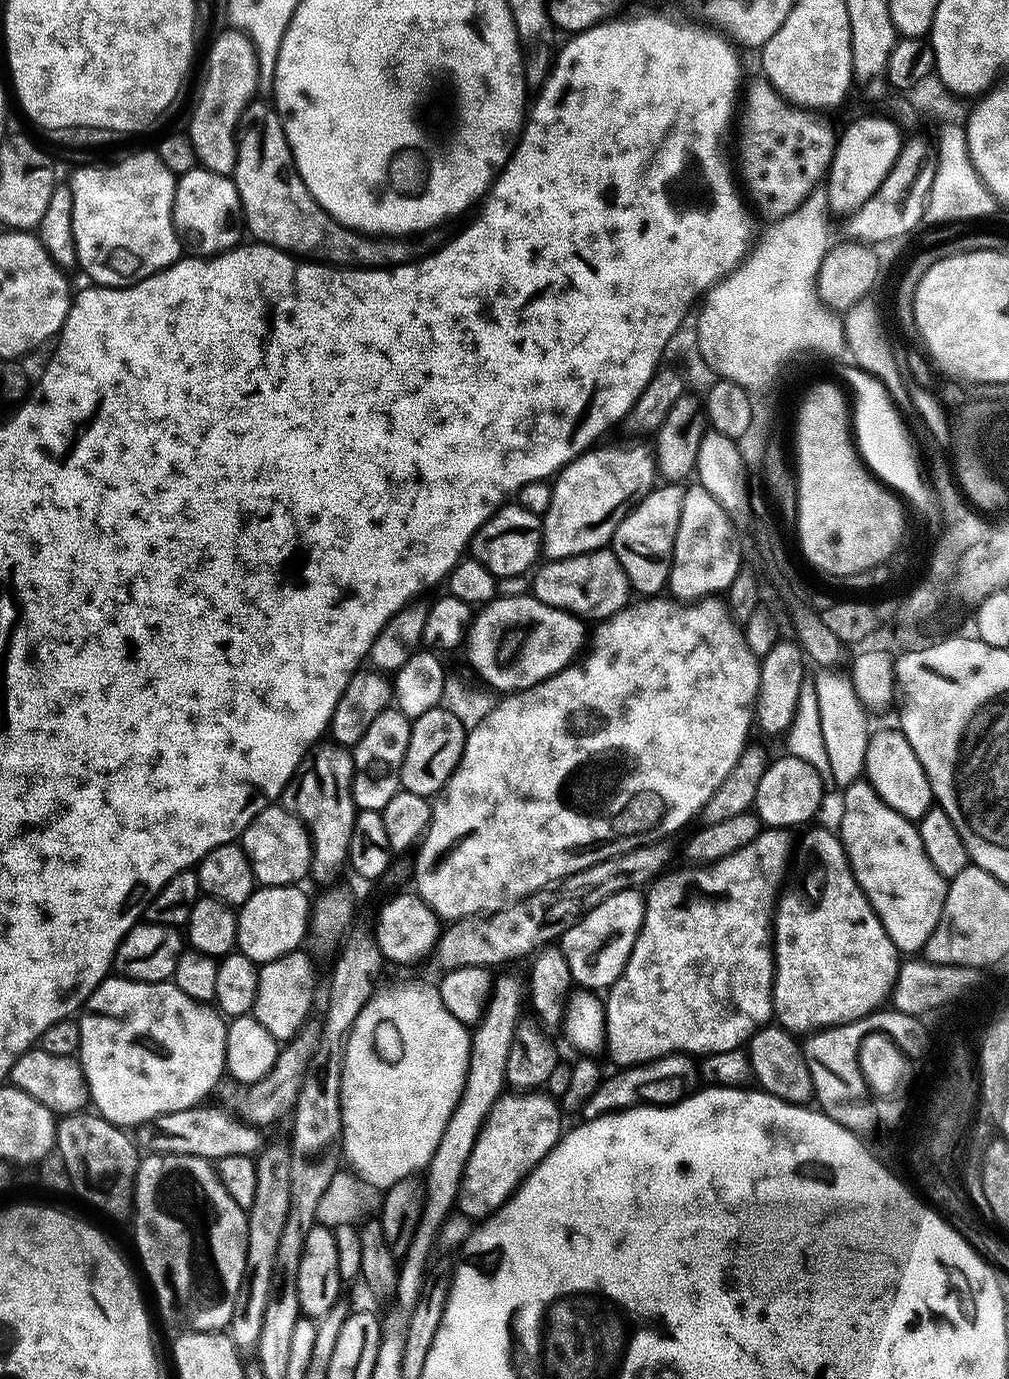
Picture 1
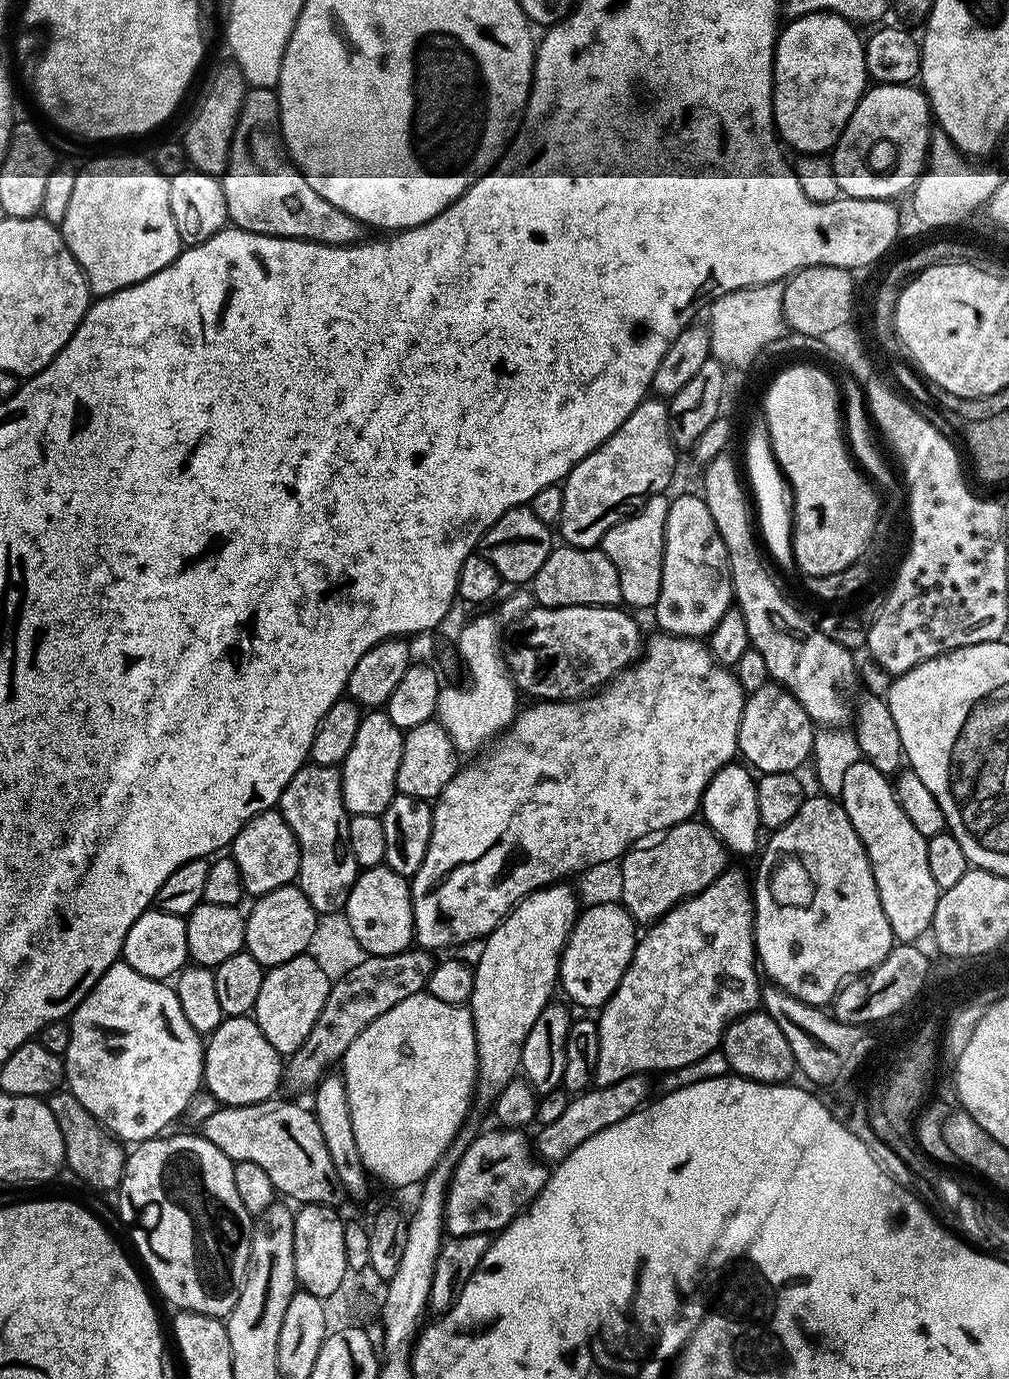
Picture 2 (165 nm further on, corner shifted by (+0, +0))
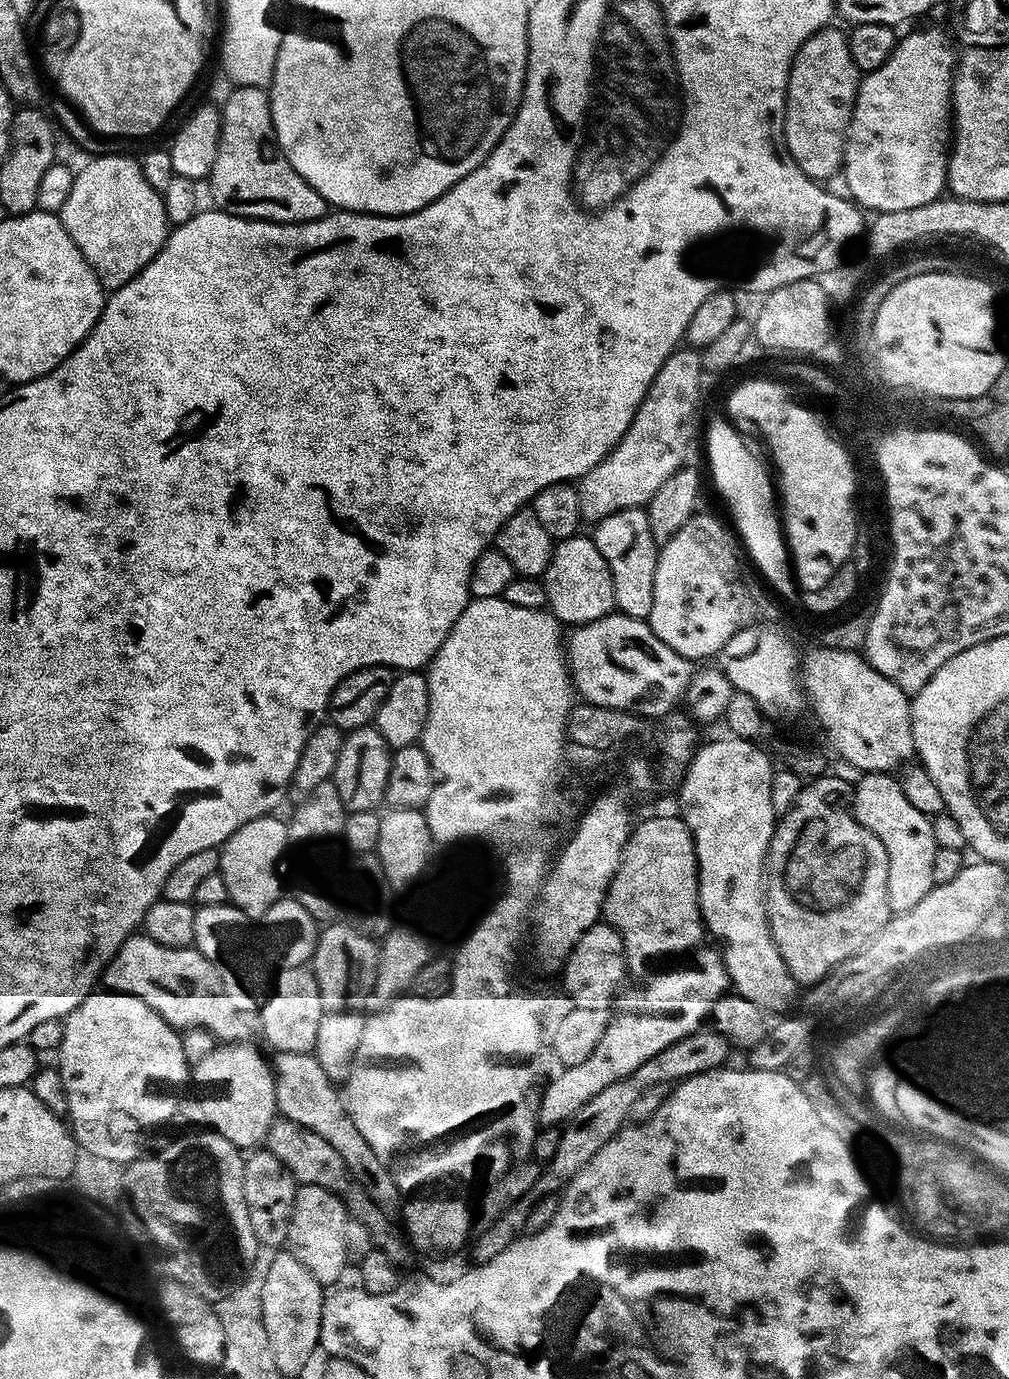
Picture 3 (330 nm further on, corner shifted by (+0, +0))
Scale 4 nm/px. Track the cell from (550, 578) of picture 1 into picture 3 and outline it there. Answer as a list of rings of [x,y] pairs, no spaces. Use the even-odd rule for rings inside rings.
[[[577,534],[559,541],[552,549],[552,557],[542,577],[547,607],[552,615],[564,626],[589,624],[595,620],[602,619],[604,616],[613,615],[616,608],[614,578],[610,578],[610,566],[606,566],[606,558],[602,558],[595,539],[591,535],[584,535]]]

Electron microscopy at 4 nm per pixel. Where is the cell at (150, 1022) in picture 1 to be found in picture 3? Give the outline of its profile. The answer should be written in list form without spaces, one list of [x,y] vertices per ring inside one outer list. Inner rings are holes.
[[[93,990],[80,1005],[71,1012],[64,1020],[64,1037],[62,1046],[58,1049],[58,1067],[62,1074],[64,1083],[64,1093],[68,1099],[67,1119],[70,1121],[70,1131],[76,1138],[76,1143],[81,1149],[90,1151],[91,1154],[98,1154],[101,1158],[108,1158],[113,1162],[122,1165],[129,1165],[145,1151],[144,1143],[148,1140],[148,1135],[155,1130],[159,1124],[164,1124],[176,1112],[176,1084],[188,1084],[190,1080],[190,1065],[186,1054],[182,1054],[181,1033],[175,1028],[171,1028],[164,1019],[146,1002],[142,1002],[133,996],[127,996],[121,992],[110,992],[107,990]]]

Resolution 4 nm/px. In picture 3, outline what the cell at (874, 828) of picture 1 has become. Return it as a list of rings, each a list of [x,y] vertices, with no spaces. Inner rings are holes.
[[[886,772],[861,775],[850,797],[850,811],[862,826],[866,826],[866,830],[875,834],[882,846],[886,846],[889,909],[897,913],[918,906],[918,902],[922,902],[934,887],[932,875],[937,846],[931,819],[910,804],[903,793],[901,781]]]

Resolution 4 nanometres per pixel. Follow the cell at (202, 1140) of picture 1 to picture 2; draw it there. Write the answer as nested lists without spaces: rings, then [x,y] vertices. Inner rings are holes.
[[[273,1098],[257,1104],[247,1104],[237,1108],[217,1107],[204,1120],[202,1134],[214,1146],[218,1146],[232,1161],[255,1162],[270,1174],[277,1193],[289,1201],[297,1200],[297,1205],[335,1205],[336,1188],[340,1175],[334,1170],[334,1158],[326,1150],[322,1130],[318,1130],[316,1113],[311,1107],[291,1104],[288,1100]]]

